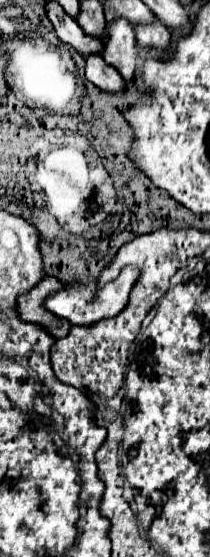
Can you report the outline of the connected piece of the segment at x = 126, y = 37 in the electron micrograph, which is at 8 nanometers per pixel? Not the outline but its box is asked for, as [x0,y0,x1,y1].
[101,17,137,81]

